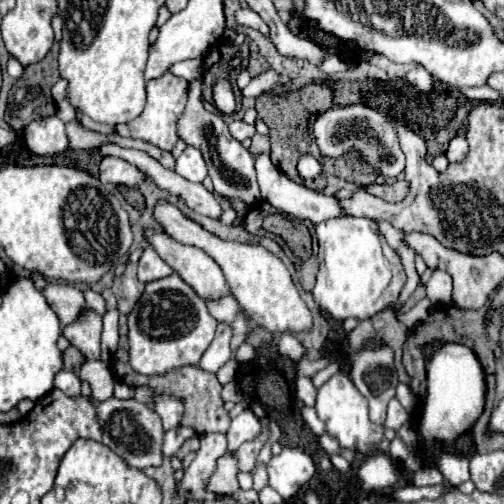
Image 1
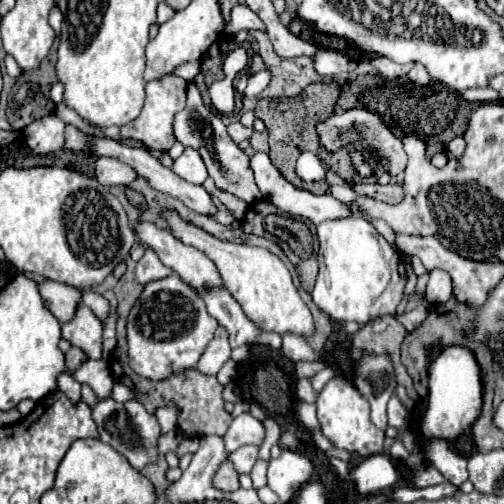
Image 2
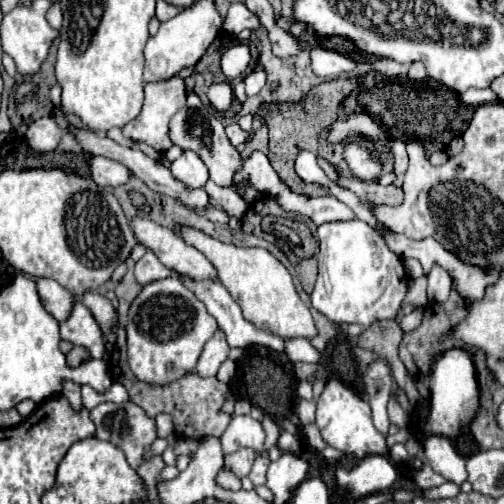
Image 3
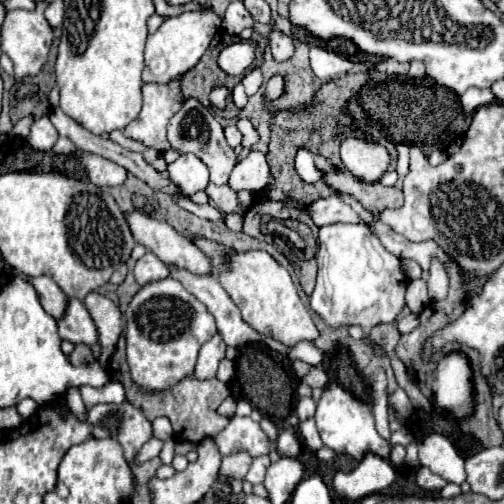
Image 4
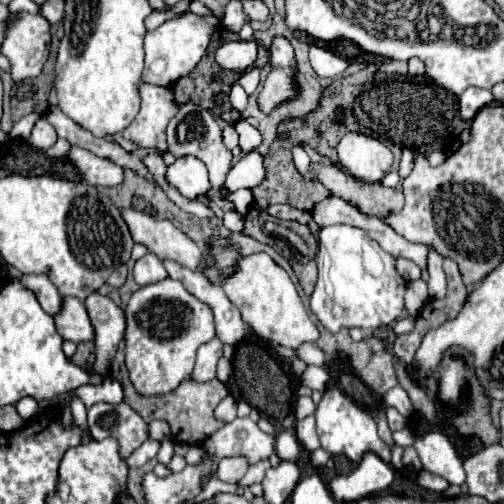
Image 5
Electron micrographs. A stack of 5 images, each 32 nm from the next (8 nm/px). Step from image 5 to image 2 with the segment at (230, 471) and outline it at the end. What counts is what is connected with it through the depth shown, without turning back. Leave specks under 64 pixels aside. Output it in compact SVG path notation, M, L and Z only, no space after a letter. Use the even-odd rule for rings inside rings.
M246 444L244 448L238 448L236 452L228 454L228 458L234 462L238 474L252 472L252 468L254 468L254 464L258 460L258 450L260 450L258 444Z

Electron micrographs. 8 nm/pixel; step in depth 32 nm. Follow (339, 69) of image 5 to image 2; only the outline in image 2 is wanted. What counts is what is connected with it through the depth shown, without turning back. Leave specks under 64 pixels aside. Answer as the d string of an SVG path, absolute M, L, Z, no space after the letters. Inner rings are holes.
M320 50L316 60L314 60L314 66L316 70L326 76L326 78L332 78L332 76L338 76L342 72L350 72L354 70L354 62L350 62L348 58L344 58L340 52L334 52L334 50Z

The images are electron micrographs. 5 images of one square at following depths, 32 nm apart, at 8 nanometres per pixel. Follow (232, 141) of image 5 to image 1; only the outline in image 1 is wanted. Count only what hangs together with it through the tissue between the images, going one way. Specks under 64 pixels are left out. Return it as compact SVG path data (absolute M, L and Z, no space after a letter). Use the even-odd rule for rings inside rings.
M234 120L228 128L230 128L230 134L240 142L244 142L246 138L252 138L256 134L256 126L254 124L246 124L244 120Z

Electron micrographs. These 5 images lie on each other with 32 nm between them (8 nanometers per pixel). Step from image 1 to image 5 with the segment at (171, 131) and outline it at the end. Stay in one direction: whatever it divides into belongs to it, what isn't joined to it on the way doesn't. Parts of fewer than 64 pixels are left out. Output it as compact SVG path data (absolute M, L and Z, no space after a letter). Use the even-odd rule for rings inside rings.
M142 84L140 96L142 108L134 122L122 134L142 148L156 148L166 152L166 126L180 108L174 100L174 88Z

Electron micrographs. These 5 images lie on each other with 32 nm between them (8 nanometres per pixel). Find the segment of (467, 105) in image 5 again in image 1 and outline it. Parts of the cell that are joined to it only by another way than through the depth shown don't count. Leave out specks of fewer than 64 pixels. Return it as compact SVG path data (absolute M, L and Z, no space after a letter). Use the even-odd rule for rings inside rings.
M488 84L466 88L466 90L462 90L462 94L468 100L476 100L476 102L502 102L502 96L494 88L490 88Z

